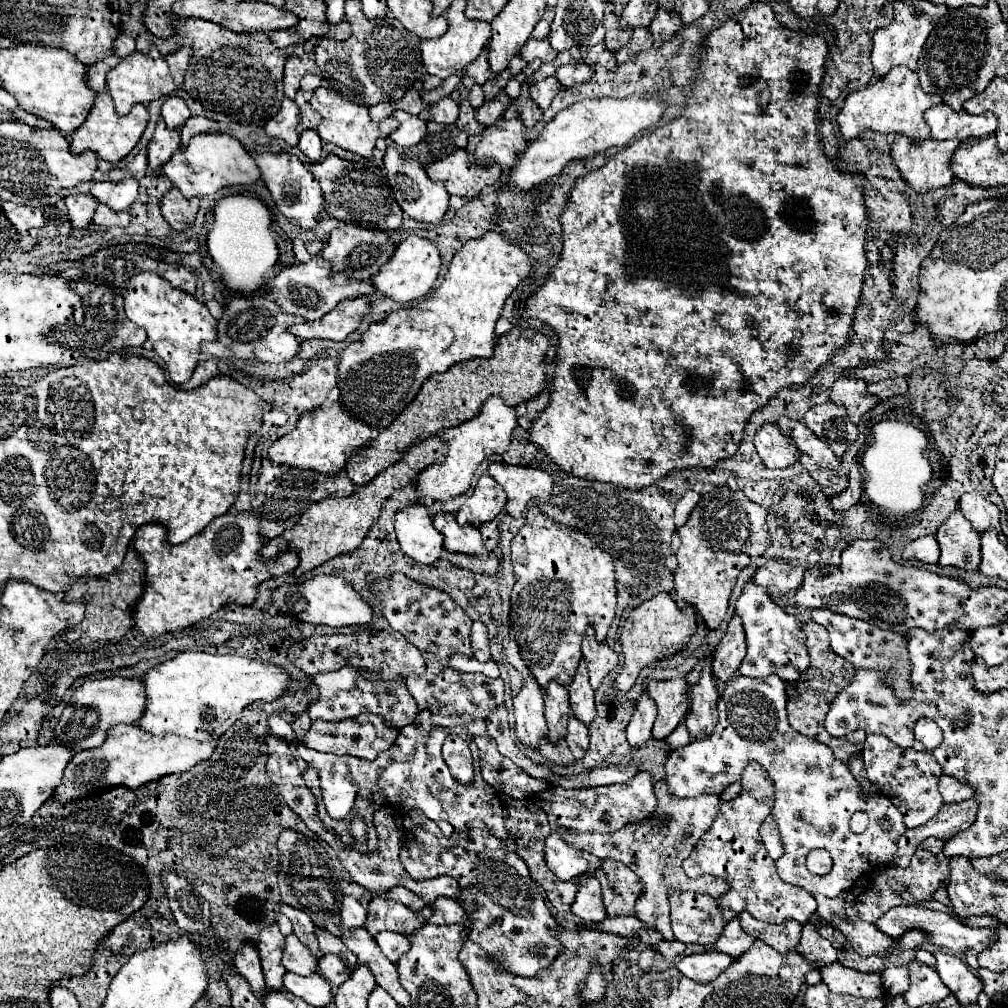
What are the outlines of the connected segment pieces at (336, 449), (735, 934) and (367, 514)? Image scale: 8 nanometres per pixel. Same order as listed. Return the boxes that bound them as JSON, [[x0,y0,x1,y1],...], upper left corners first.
[[269,401,379,473],[711,917,757,957],[261,435,447,575]]

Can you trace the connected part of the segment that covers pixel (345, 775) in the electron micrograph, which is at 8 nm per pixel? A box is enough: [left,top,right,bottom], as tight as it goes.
[297,711,517,841]

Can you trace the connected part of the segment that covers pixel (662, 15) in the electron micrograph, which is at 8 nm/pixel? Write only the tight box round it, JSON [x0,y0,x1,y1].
[649,9,683,47]

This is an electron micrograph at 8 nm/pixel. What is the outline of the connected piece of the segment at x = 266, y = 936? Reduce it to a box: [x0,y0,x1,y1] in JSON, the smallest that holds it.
[257,923,285,989]

